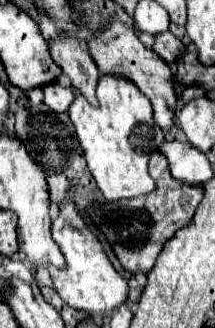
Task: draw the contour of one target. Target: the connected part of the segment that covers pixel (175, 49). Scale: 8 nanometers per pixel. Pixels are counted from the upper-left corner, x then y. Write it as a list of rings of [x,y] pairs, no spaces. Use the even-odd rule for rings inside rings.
[[[169,31],[161,33],[161,35],[155,35],[155,45],[153,45],[153,51],[169,65],[173,65],[181,55],[183,55],[183,43]]]

